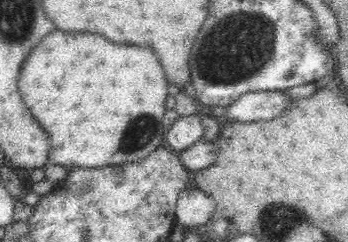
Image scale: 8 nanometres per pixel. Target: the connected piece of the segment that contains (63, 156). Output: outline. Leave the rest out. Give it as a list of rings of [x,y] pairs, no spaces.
[[[52,30],[26,58],[18,75],[24,104],[48,134],[48,159],[60,167],[96,169],[106,164],[136,162],[164,143],[163,116],[168,80],[150,48],[114,44],[98,34]]]

